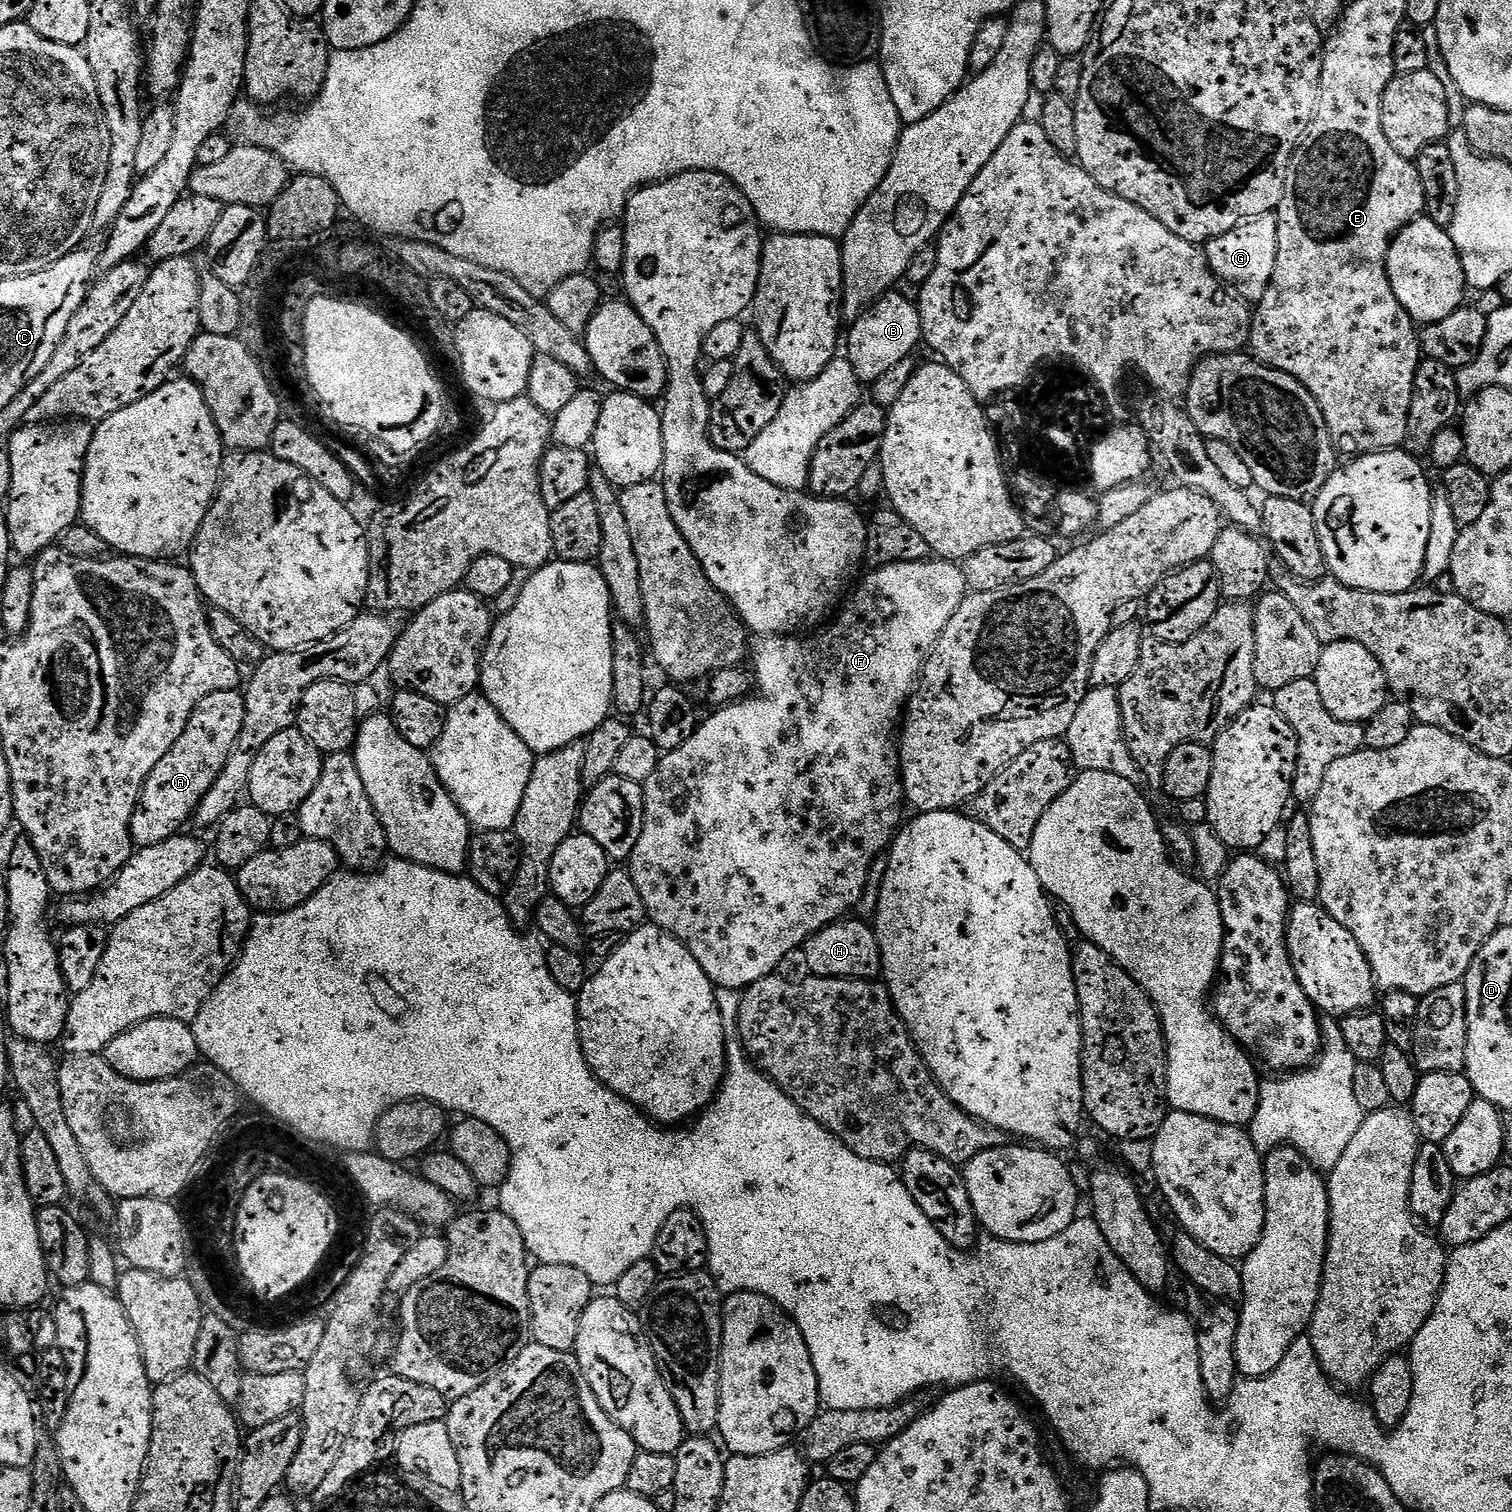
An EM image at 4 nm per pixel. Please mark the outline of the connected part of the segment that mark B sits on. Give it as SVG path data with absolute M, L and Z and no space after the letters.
M893 290L884 293L875 304L864 309L851 321L852 329L847 329L846 359L862 382L873 382L894 368L898 363L913 355L916 347L921 347L920 310L900 293Z

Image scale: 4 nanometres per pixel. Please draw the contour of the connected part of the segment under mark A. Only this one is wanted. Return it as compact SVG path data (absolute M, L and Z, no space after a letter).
M222 690L202 698L188 719L182 738L160 759L158 766L146 778L144 789L132 809L132 843L136 848L154 846L177 835L187 820L196 815L196 808L206 794L218 782L218 774L226 766L238 734L242 734L242 722L246 718L243 695L236 690Z

